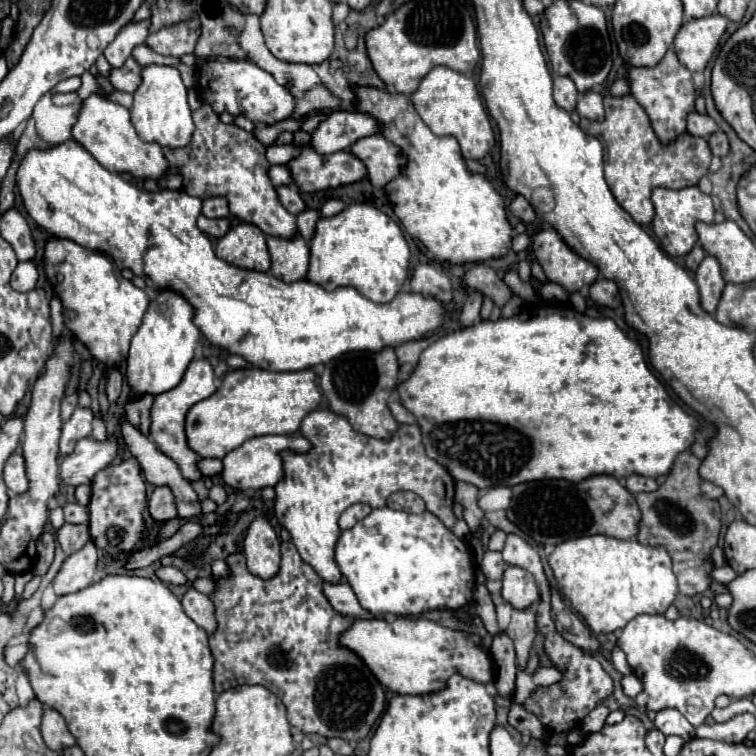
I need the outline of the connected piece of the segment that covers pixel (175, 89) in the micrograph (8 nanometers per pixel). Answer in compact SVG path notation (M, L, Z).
M168 65L142 67L142 81L134 91L134 105L130 107L130 115L132 125L142 141L152 141L162 147L186 147L186 143L192 139L194 123L180 71Z

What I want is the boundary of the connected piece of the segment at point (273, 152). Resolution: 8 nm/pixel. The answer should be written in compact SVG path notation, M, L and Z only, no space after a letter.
M290 143L290 145L282 145L282 147L270 147L270 151L266 151L266 157L270 159L270 163L272 165L276 165L276 163L288 163L288 161L292 161L294 157L298 157L300 155L300 151L302 151L302 147L300 145L296 145L296 143Z

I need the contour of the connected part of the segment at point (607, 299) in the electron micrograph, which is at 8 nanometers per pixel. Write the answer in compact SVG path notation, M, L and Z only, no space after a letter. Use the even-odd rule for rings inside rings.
M598 277L590 287L590 299L602 307L618 307L620 305L620 293L614 281L608 281L604 277Z

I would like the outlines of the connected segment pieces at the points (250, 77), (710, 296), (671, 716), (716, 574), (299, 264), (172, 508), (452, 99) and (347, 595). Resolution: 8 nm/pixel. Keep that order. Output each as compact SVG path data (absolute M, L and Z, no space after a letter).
M208 59L198 67L198 81L196 91L202 101L212 105L214 113L230 113L234 117L244 115L252 123L278 123L282 119L288 119L294 111L294 97L290 91L274 81L274 77L266 71L262 71L256 63L248 59Z
M706 255L696 271L696 285L700 291L700 305L706 313L716 311L718 299L724 289L724 279L720 275L720 265L712 255Z
M662 709L658 711L656 719L654 719L654 725L658 731L662 731L664 735L678 735L682 737L684 741L690 741L696 737L696 731L694 727L688 723L688 719L676 711L676 709Z
M726 564L722 567L714 567L710 576L713 581L726 584L735 579L736 575L735 571Z
M294 235L292 239L282 237L266 237L272 269L270 273L286 283L300 281L308 273L308 243L302 235Z
M156 487L154 493L150 495L150 501L148 501L148 511L150 511L150 517L154 521L172 521L176 517L176 505L174 505L174 497L170 493L168 487Z
M434 67L414 91L412 103L422 121L436 135L454 135L458 139L464 159L482 159L494 147L494 131L474 79L450 67Z
M324 581L322 591L324 591L328 603L334 607L334 611L338 611L340 615L346 615L346 617L352 617L352 619L372 617L366 609L360 607L352 587L346 581L340 581L340 583L326 583Z

